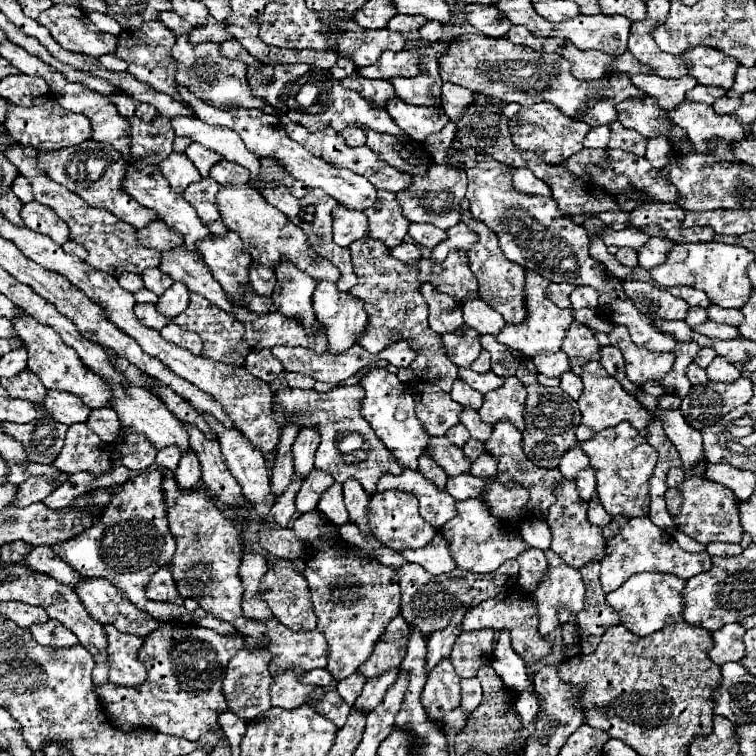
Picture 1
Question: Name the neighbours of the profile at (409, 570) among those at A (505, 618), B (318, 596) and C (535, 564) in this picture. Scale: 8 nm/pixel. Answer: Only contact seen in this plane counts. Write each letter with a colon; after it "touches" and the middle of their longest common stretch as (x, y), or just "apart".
A: touches (490, 598)
B: touches (398, 580)
C: touches (518, 570)

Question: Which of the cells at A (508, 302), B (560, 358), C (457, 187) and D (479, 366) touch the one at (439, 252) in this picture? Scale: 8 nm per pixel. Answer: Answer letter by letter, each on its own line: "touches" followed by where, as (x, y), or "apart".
A: touches (474, 231)
B: apart
C: touches (452, 226)
D: apart

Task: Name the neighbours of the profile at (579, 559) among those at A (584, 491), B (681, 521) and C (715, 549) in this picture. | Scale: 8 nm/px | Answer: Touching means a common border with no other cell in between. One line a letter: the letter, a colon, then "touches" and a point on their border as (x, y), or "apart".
A: touches (578, 494)
B: apart
C: apart

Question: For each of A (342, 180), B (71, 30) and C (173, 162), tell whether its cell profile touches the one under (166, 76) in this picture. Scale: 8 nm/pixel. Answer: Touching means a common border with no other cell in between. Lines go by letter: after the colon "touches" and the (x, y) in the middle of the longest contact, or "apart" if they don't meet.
A: touches (179, 94)
B: touches (116, 45)
C: apart

